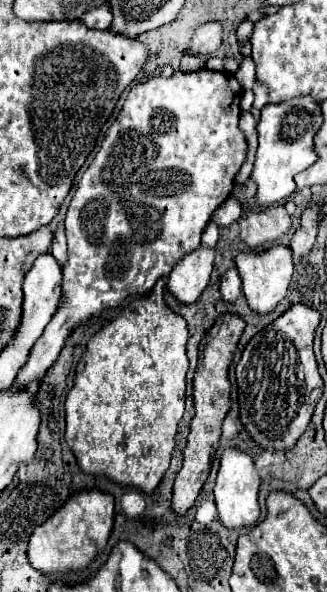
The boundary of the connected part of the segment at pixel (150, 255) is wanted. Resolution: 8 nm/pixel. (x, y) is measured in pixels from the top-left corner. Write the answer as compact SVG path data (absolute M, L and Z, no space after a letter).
M198 70L198 72L174 72L170 78L162 78L162 76L154 76L144 84L136 84L128 96L126 102L122 106L120 116L116 118L116 122L108 128L106 138L96 154L96 158L92 160L92 164L88 166L88 170L84 172L84 176L78 182L78 188L74 192L74 198L68 206L68 214L66 214L66 238L68 238L68 264L64 268L64 278L62 278L62 302L54 314L54 318L50 320L50 324L46 326L44 334L38 338L38 342L34 344L26 364L20 368L18 376L16 376L16 388L36 388L36 384L40 384L40 380L44 378L46 370L56 362L68 332L72 328L76 328L78 324L86 322L88 318L98 316L104 308L116 308L120 306L128 296L132 294L148 294L156 280L162 276L168 276L172 266L176 264L176 260L180 260L184 254L192 252L194 248L200 246L200 238L202 238L202 230L206 228L206 224L210 222L214 210L230 196L232 188L234 188L234 176L240 170L248 144L244 140L244 132L240 132L238 120L240 120L240 98L244 94L244 88L240 86L240 82L234 78L234 74L228 72L212 72L212 70Z

